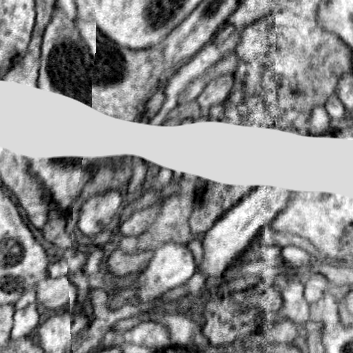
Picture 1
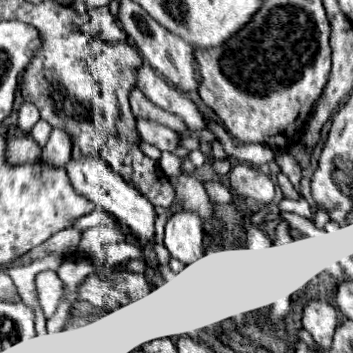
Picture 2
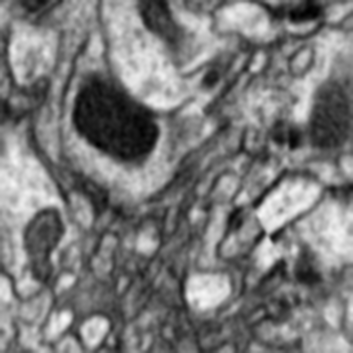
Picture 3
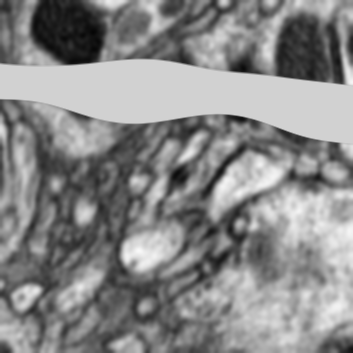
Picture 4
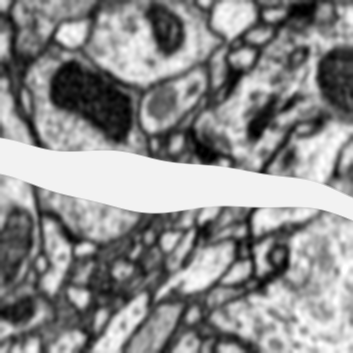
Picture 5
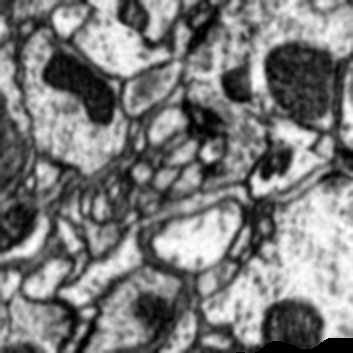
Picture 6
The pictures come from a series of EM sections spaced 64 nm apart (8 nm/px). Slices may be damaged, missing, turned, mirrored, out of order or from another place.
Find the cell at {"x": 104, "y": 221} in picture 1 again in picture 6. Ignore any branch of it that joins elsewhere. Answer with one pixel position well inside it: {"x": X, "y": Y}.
{"x": 102, "y": 208}

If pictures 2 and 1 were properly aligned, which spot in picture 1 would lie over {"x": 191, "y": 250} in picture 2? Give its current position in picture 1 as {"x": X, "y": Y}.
{"x": 163, "y": 275}

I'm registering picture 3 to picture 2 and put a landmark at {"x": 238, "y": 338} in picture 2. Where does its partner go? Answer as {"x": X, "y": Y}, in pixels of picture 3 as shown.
{"x": 173, "y": 341}

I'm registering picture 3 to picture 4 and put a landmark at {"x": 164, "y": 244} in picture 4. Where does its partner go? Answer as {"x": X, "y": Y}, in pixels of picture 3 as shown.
{"x": 224, "y": 287}

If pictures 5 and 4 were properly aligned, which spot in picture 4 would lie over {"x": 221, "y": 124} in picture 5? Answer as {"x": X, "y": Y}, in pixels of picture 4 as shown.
{"x": 203, "y": 55}

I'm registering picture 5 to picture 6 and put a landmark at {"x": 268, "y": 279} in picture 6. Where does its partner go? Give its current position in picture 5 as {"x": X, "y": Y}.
{"x": 279, "y": 318}

